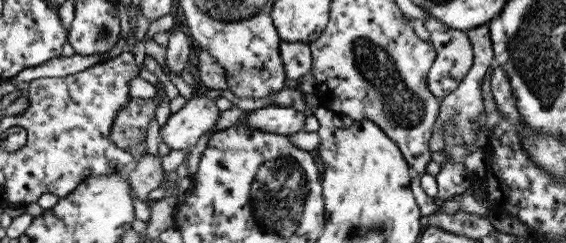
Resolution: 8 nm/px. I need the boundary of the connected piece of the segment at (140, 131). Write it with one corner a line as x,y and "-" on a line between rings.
160,82
155,85
155,94
148,99
130,98
114,116
109,141
128,153
128,149
142,146
145,142
146,127
154,119
156,105
163,98
164,87

